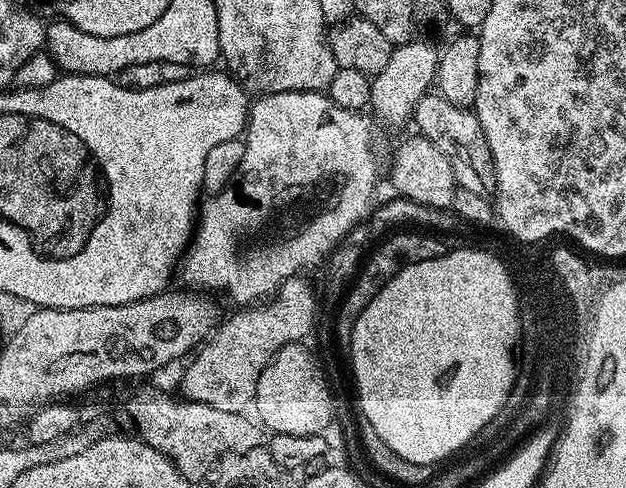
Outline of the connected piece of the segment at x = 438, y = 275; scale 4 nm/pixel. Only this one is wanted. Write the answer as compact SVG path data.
M486 248L479 250L454 250L447 249L445 254L436 256L432 260L420 260L408 262L402 267L402 271L360 312L356 320L356 328L352 332L352 340L348 347L350 353L350 366L354 369L354 386L358 389L358 406L362 409L361 417L376 433L380 440L392 448L392 452L404 456L404 460L412 460L412 464L424 464L433 467L434 462L442 462L462 449L463 445L472 438L477 438L485 431L492 408L498 410L502 406L502 398L506 398L506 386L510 386L510 342L514 342L514 294L510 294L510 282L506 282L506 273L494 258L488 257Z

